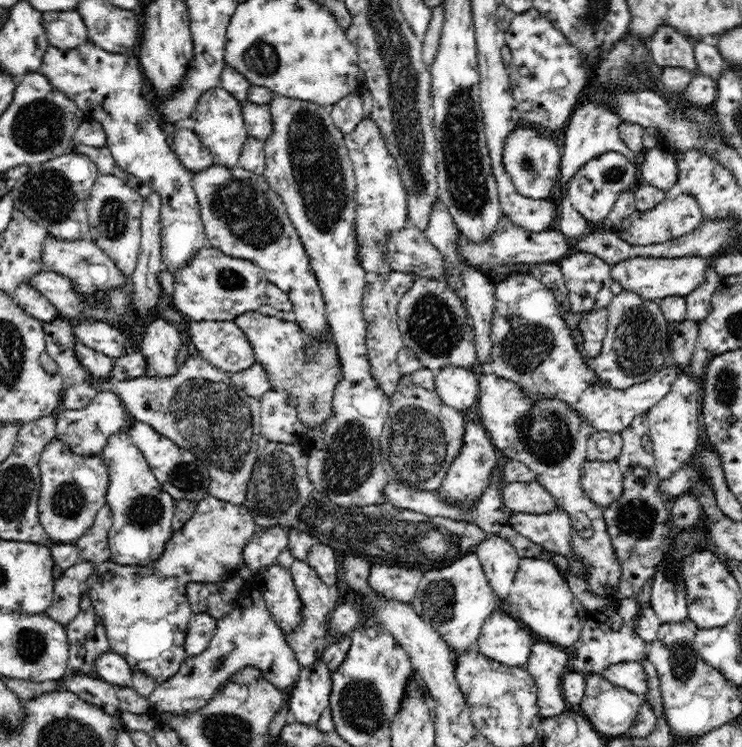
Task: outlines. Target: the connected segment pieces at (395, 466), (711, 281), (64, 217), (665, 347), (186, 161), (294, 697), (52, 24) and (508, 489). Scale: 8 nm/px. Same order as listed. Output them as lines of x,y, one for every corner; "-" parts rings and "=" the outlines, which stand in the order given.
403,375
397,391
391,396
391,404
381,437
381,463
392,481
419,491
433,491
439,488
454,457
462,448
466,420
462,412
444,404
438,393
416,385
410,375
=
712,260
706,268
706,273
702,284
694,289
694,292
685,296
687,311
685,318
700,322
703,321
711,311
711,300
717,286
720,284
720,276
713,269
=
69,151
47,162
32,165
30,172
11,184
7,195
16,209
46,228
52,237
66,241
91,239
86,206
98,176
98,168
87,155
=
624,289
614,295
605,308
608,324
600,354
594,358
582,358
601,378
601,382
624,390
650,380
663,368
675,366
669,347
671,324
657,301
644,300
640,295
=
177,129
175,134
170,141
171,149
184,168
196,174
214,165
212,153
202,145
193,131
=
322,660
300,669
296,684
288,691
287,704
295,722
315,725
329,708
331,670
=
77,10
41,12
41,14
50,45
70,49
89,40
85,22
=
537,480
505,482
501,487
504,506
512,513
546,514
558,509
558,503

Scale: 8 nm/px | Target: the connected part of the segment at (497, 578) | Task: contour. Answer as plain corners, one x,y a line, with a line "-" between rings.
491,534
477,544
472,552
480,559
490,587
500,601
505,603
510,596
510,588
514,584
521,559
516,547
501,536

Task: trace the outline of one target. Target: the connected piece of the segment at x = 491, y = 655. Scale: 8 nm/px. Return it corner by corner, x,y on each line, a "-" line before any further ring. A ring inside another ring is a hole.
501,608
484,622
476,648
488,660
524,668
533,645
530,629
514,616
508,616
508,612
504,614

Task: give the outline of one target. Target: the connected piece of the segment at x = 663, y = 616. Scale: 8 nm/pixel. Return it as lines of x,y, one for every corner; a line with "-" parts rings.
660,573
652,579
650,606
656,612
656,618
662,624
690,624
683,588

